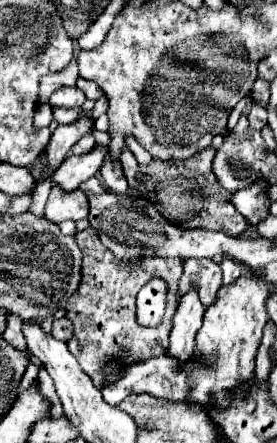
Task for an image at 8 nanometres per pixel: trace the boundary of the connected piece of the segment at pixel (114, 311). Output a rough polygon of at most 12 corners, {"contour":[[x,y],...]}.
{"contour":[[76,234],[78,290],[68,342],[98,386],[106,358],[148,360],[169,344],[136,322],[138,272]]}

